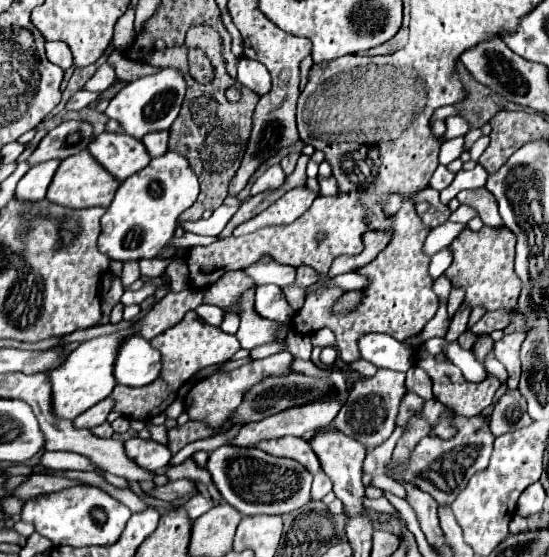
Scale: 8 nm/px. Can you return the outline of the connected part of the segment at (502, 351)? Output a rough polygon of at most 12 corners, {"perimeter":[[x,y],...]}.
{"perimeter":[[526,332],[494,342],[496,358],[508,370],[508,388],[520,380],[520,346]]}

